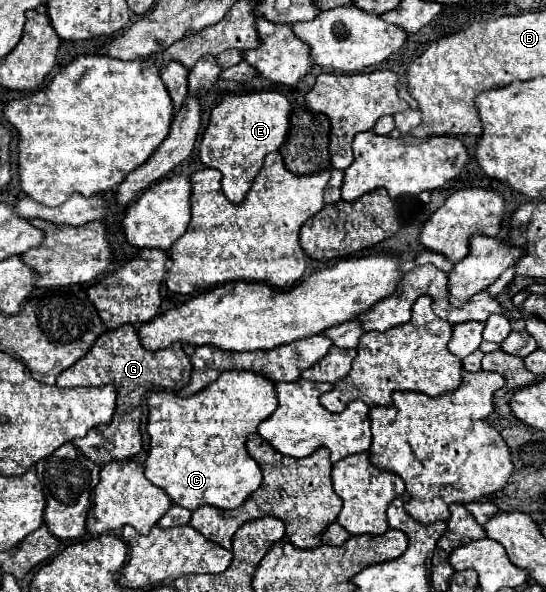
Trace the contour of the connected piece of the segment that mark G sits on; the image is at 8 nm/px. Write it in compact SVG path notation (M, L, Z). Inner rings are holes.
M121 325L119 329L105 331L99 341L89 349L87 357L83 361L77 361L71 365L71 369L65 369L57 377L59 387L87 387L87 385L115 385L117 389L117 409L113 415L113 421L109 425L99 425L89 429L85 437L79 437L73 441L73 445L91 461L97 465L105 465L113 459L123 461L133 455L137 455L143 447L141 441L141 401L143 397L153 389L169 389L175 391L183 385L183 381L191 375L191 361L183 351L181 343L175 343L173 347L149 351L143 349L139 333L133 325Z

